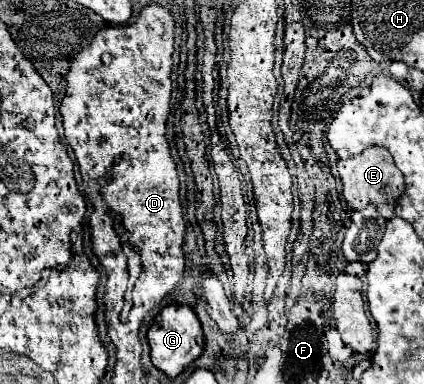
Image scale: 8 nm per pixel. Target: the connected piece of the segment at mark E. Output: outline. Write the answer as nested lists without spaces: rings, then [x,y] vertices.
[[[367,148],[363,154],[347,160],[339,160],[337,172],[343,182],[343,198],[351,210],[363,210],[369,204],[377,206],[377,212],[389,220],[395,210],[395,200],[403,194],[403,174],[397,170],[389,150],[385,148]]]

